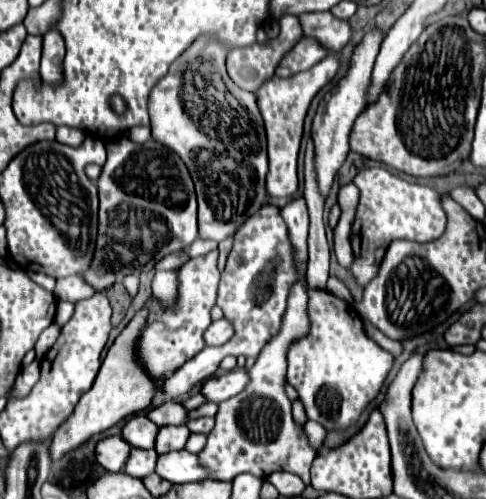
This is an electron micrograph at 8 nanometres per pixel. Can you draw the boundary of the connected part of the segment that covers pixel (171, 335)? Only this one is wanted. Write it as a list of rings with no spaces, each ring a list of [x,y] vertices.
[[[212,251],[204,257],[190,259],[178,269],[178,297],[174,305],[166,307],[162,301],[150,295],[146,303],[148,319],[138,337],[138,357],[144,371],[152,377],[152,381],[160,381],[162,377],[174,373],[186,363],[186,359],[192,359],[206,347],[204,331],[212,323],[210,309],[216,303],[216,293],[220,283],[220,271],[216,269],[216,259],[218,251]]]

